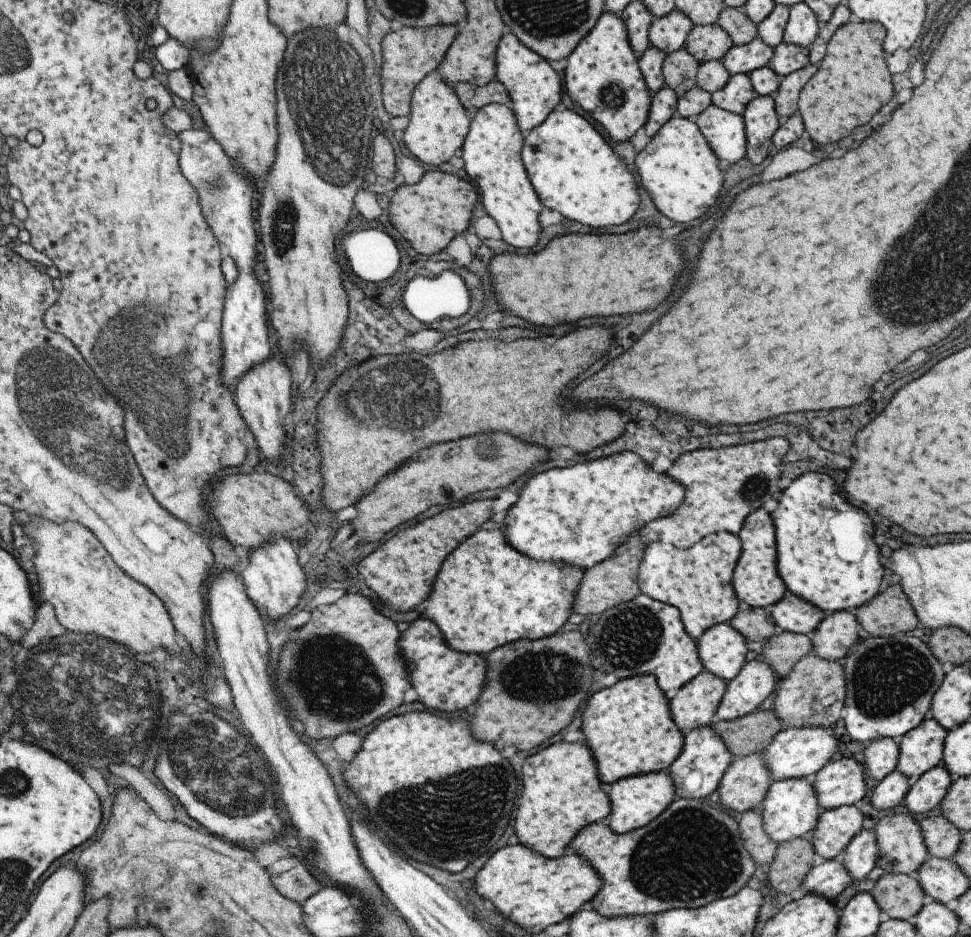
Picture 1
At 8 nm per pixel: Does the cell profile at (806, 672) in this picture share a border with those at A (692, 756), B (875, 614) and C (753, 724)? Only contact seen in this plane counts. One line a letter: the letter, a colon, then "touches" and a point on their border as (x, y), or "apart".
A: apart
B: apart
C: touches (776, 718)

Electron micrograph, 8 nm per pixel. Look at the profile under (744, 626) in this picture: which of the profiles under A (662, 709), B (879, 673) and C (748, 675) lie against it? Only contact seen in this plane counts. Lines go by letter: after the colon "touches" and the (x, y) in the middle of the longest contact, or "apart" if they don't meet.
A: apart
B: apart
C: apart

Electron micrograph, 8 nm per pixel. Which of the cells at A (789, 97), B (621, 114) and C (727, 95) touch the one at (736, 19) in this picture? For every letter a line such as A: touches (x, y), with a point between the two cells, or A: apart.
A: apart
B: apart
C: apart

